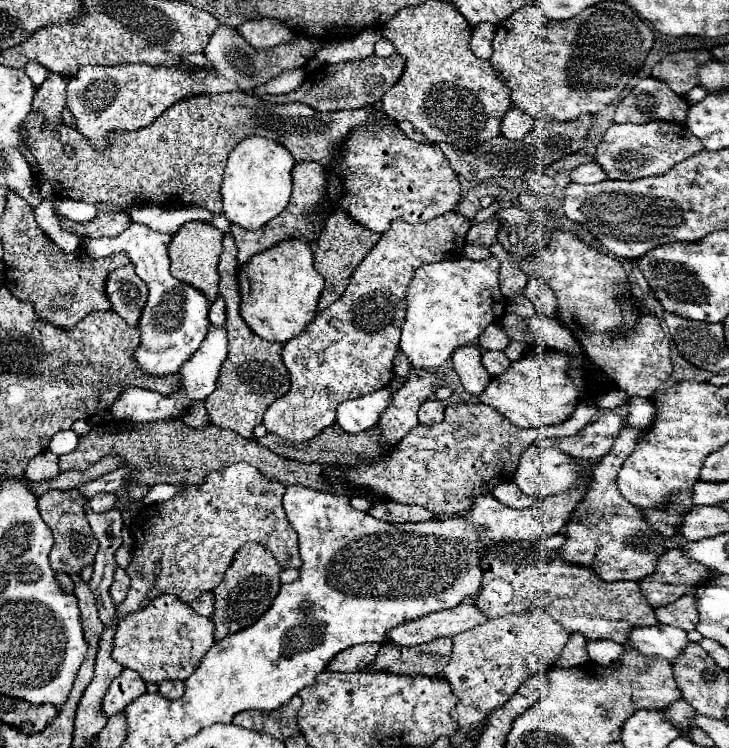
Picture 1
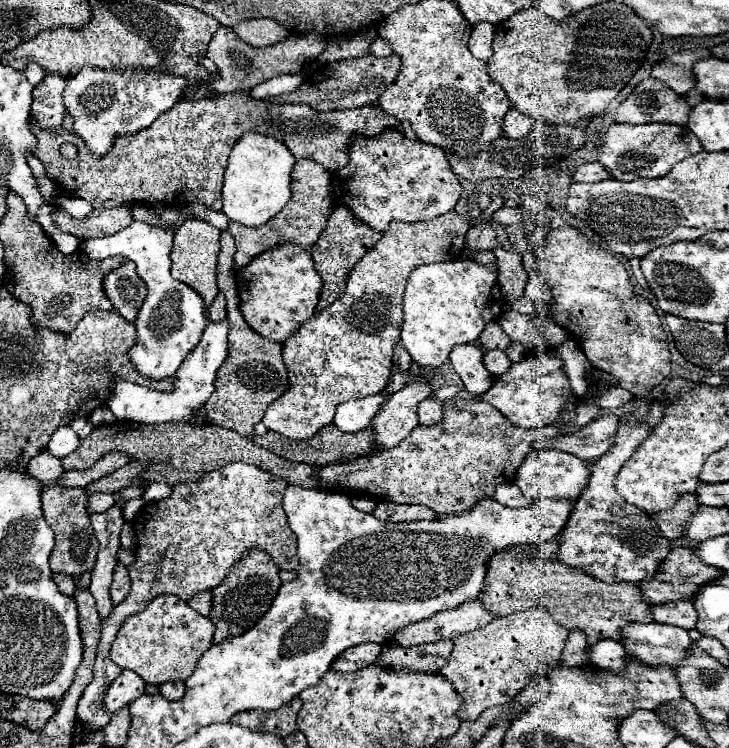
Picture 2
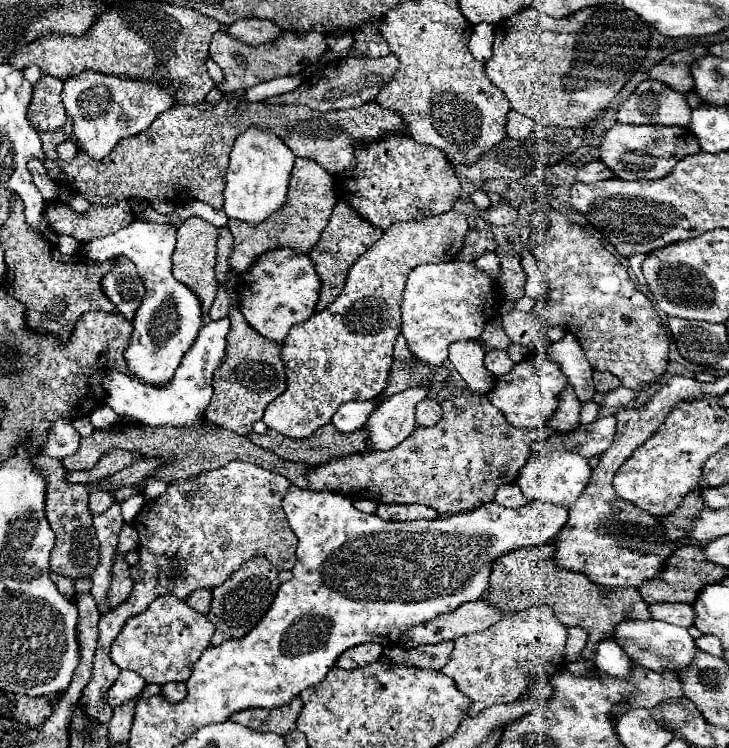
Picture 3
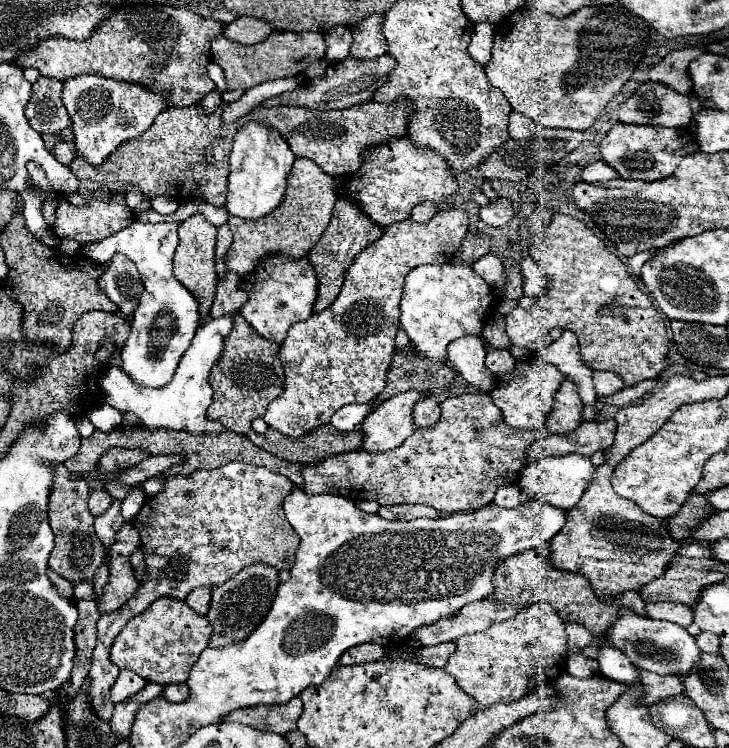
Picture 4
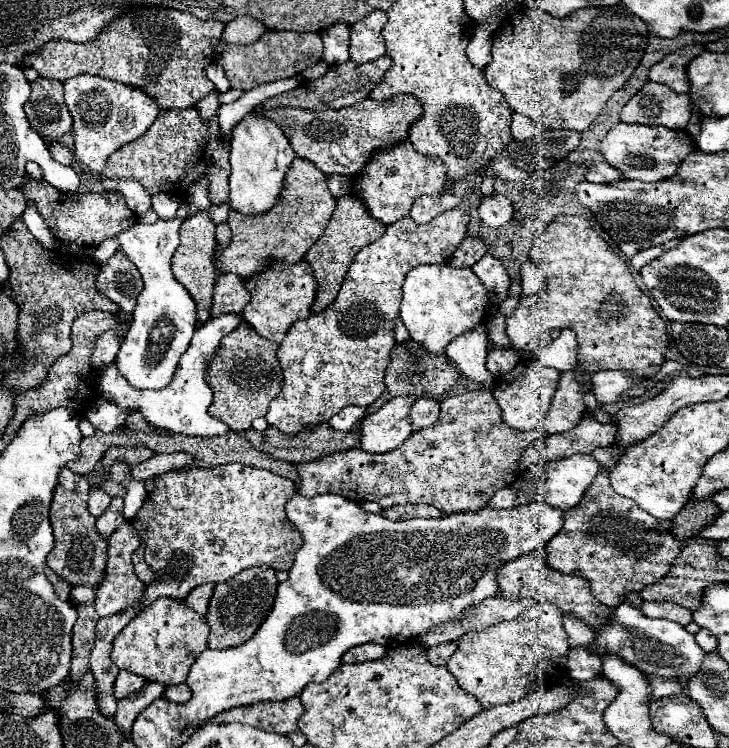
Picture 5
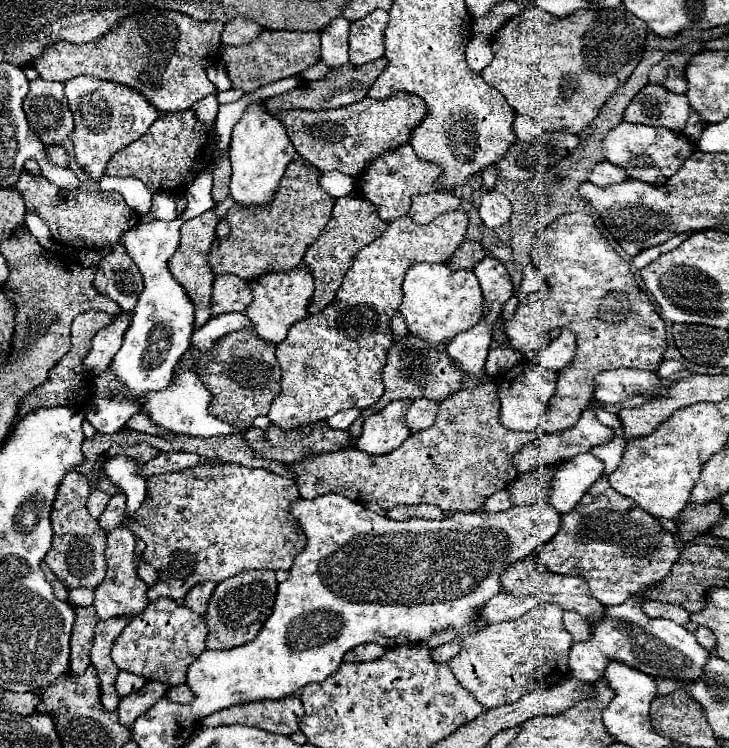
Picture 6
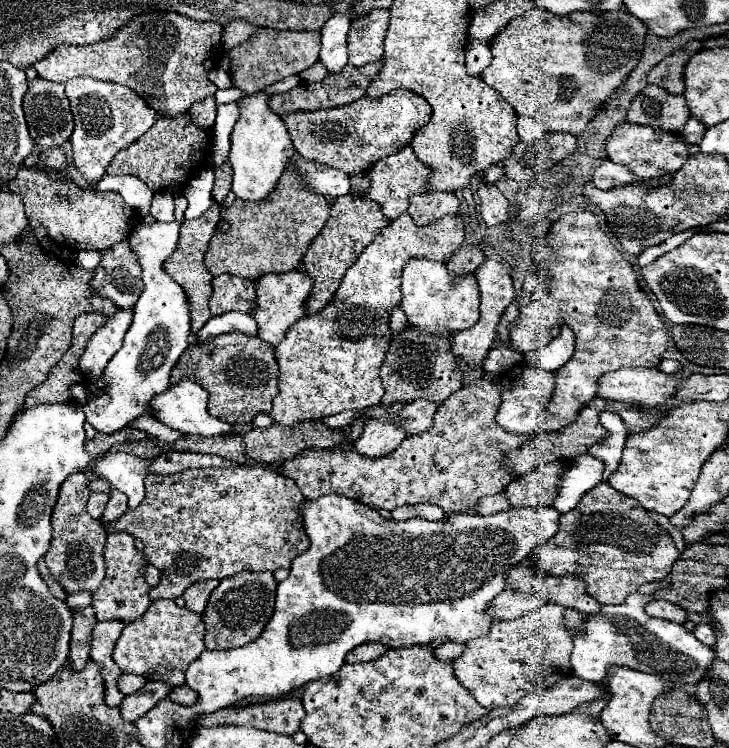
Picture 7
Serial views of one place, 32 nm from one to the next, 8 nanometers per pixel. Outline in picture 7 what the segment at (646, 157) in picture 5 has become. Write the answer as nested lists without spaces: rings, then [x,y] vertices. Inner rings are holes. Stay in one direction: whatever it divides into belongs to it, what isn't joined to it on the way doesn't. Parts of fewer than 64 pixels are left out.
[[[622,122],[614,128],[610,138],[606,140],[606,152],[612,162],[630,168],[640,178],[654,178],[664,172],[678,172],[690,158],[690,146],[684,144],[680,134],[672,134],[652,126],[638,126],[630,122]]]

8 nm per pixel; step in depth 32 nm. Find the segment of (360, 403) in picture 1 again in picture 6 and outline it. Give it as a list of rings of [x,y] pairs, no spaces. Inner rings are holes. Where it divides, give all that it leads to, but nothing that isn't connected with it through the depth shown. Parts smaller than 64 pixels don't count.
[[[350,408],[350,410],[342,410],[342,412],[334,414],[332,418],[328,418],[328,420],[326,420],[326,424],[328,424],[330,428],[346,430],[346,428],[350,428],[350,426],[352,426],[352,422],[354,422],[358,416],[360,416],[360,410]]]

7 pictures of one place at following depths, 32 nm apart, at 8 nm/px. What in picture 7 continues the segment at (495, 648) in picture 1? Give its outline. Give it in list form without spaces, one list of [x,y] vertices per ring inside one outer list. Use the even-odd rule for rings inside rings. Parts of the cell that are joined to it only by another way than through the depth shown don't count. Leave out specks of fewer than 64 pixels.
[[[544,604],[518,620],[498,622],[488,636],[468,640],[466,646],[462,658],[454,660],[456,678],[488,710],[514,706],[538,688],[552,688],[554,680],[572,675],[572,636],[564,628],[564,608],[560,604]]]

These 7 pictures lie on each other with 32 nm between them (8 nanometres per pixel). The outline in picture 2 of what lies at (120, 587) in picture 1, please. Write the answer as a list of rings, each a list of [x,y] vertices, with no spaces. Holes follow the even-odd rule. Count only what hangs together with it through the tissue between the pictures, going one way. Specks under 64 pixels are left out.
[[[118,562],[118,566],[114,568],[114,580],[112,580],[112,586],[110,586],[110,598],[112,598],[112,604],[118,606],[130,592],[130,576],[128,576],[128,568],[124,564]]]

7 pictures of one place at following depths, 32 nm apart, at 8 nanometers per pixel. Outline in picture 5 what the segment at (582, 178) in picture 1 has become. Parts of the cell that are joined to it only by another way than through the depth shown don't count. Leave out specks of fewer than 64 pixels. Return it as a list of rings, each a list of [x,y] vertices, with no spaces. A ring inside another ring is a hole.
[[[608,162],[594,164],[586,174],[586,180],[596,182],[596,184],[610,184],[610,182],[616,182],[616,180],[622,180],[622,178],[624,178],[624,174],[616,168],[612,168]]]

